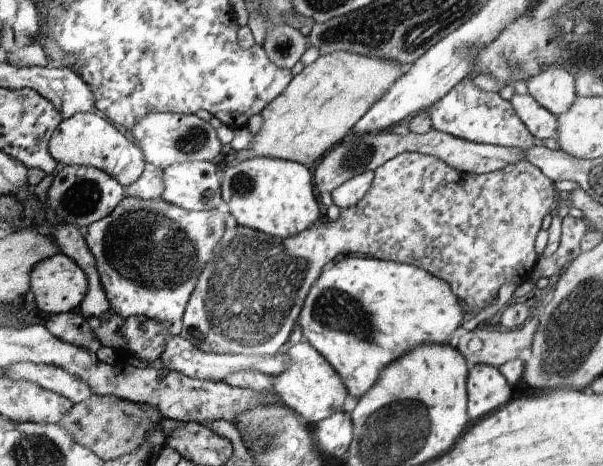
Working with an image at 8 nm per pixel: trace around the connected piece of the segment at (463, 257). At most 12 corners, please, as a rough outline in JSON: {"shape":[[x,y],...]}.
{"shape":[[405,152],[337,220],[227,227],[178,334],[279,351],[339,253],[425,268],[479,313],[555,201],[528,161]]}

